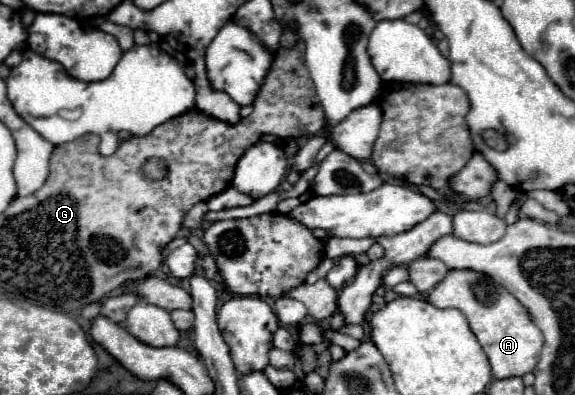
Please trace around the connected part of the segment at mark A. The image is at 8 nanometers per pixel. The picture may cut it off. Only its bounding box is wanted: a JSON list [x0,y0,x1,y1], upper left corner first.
[426,269,544,379]

